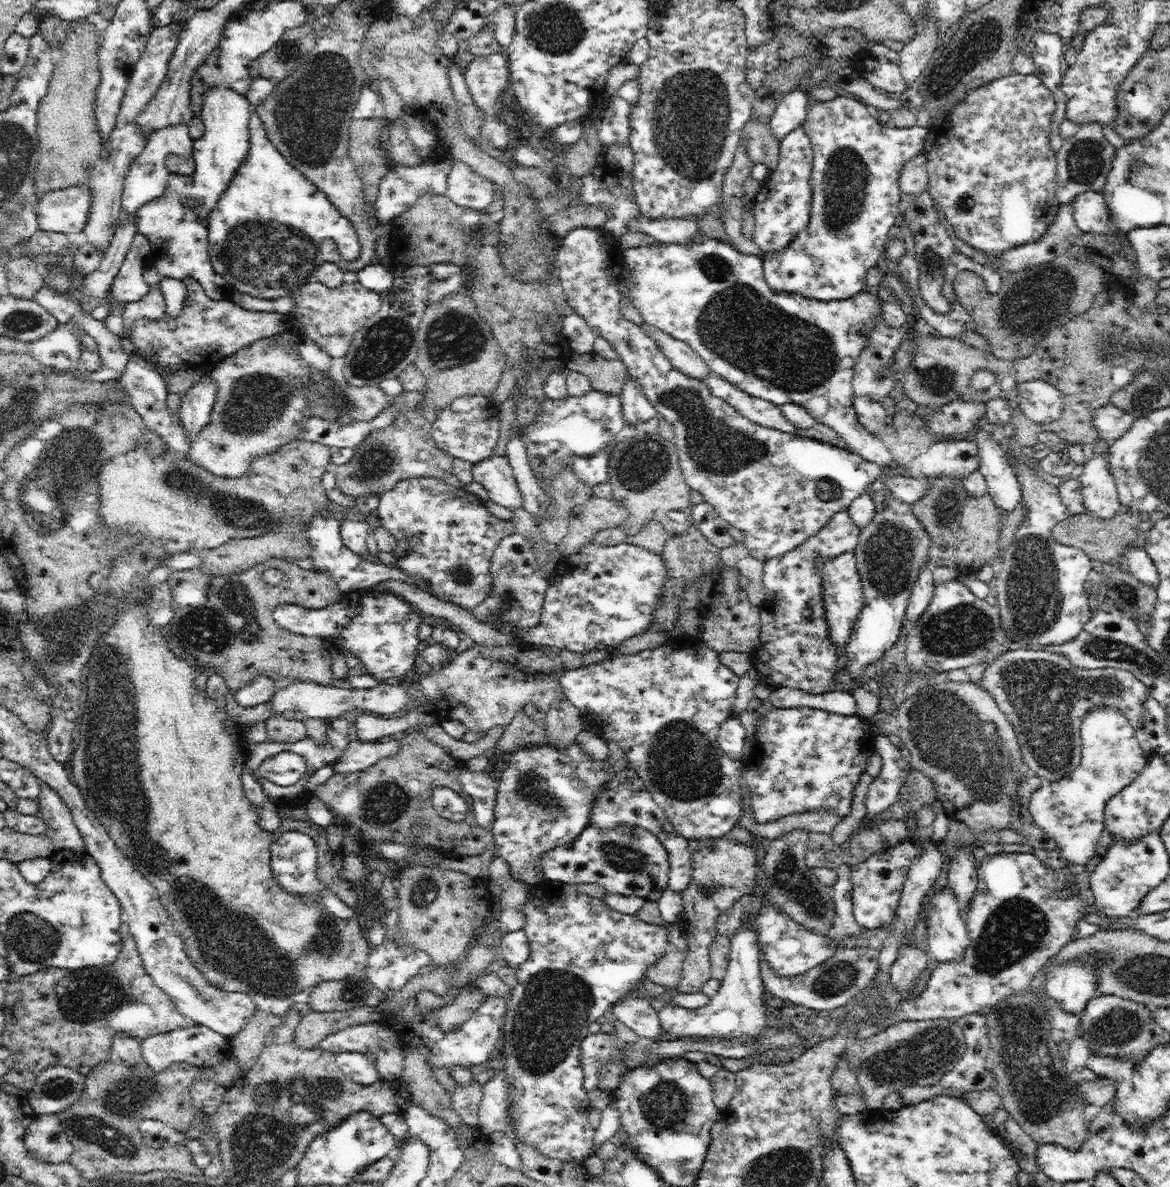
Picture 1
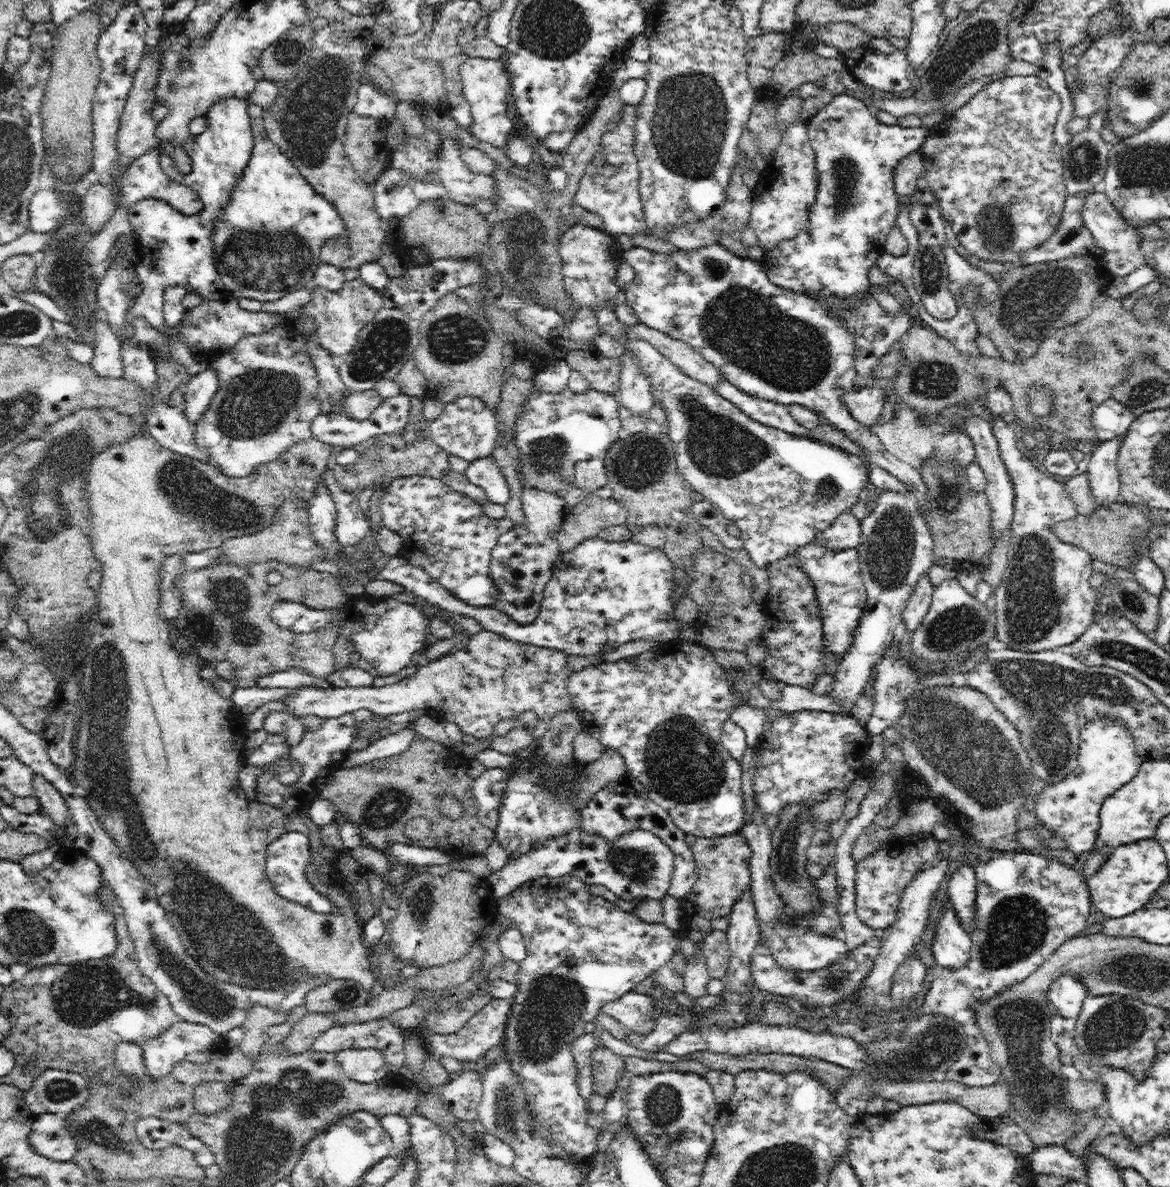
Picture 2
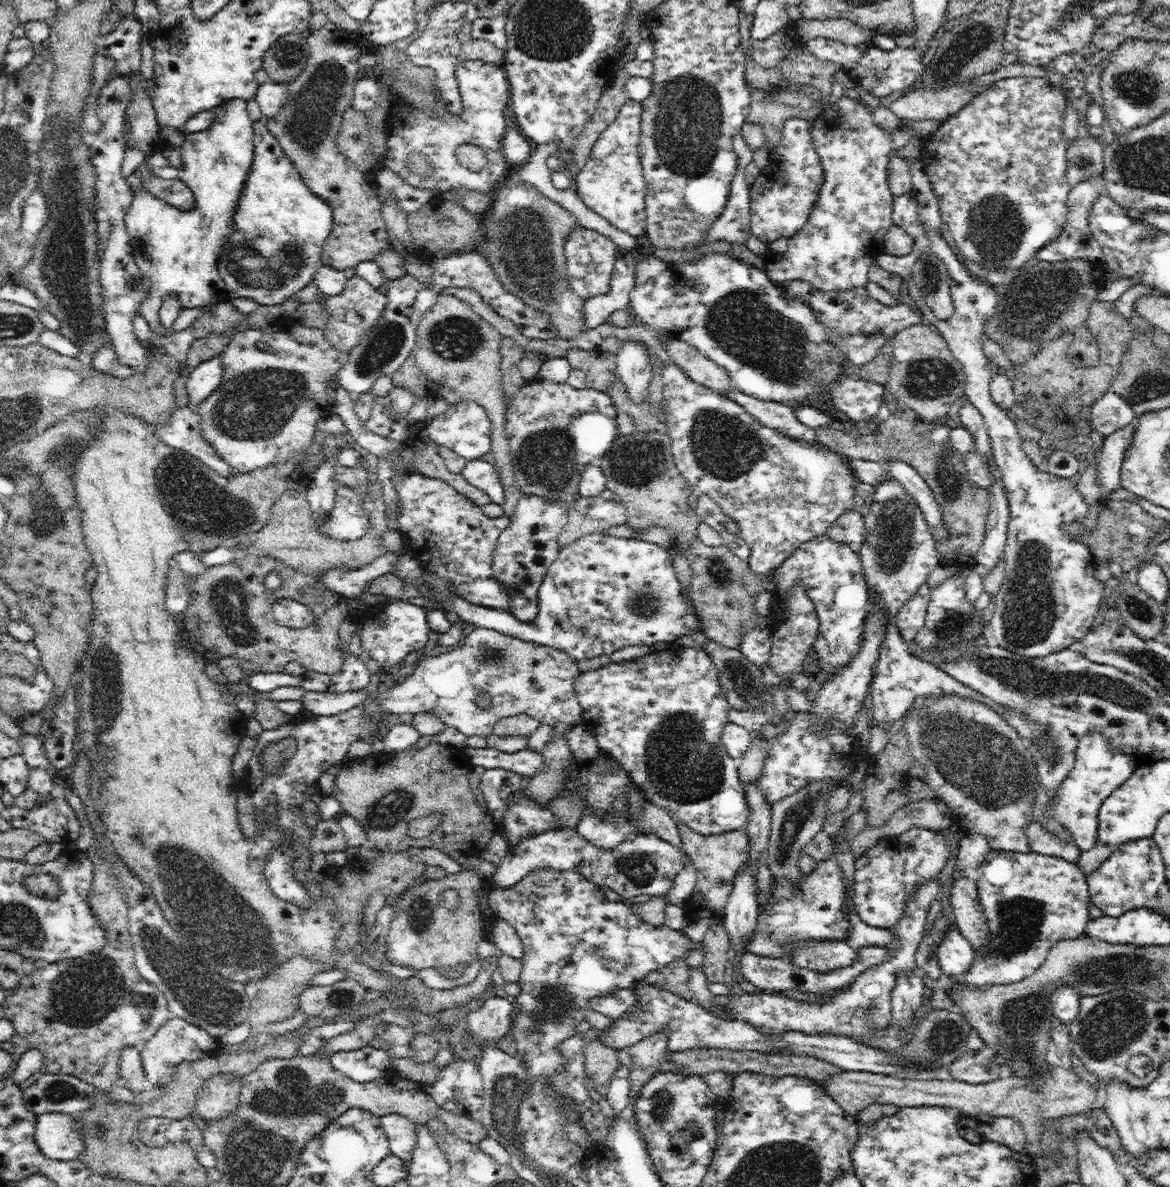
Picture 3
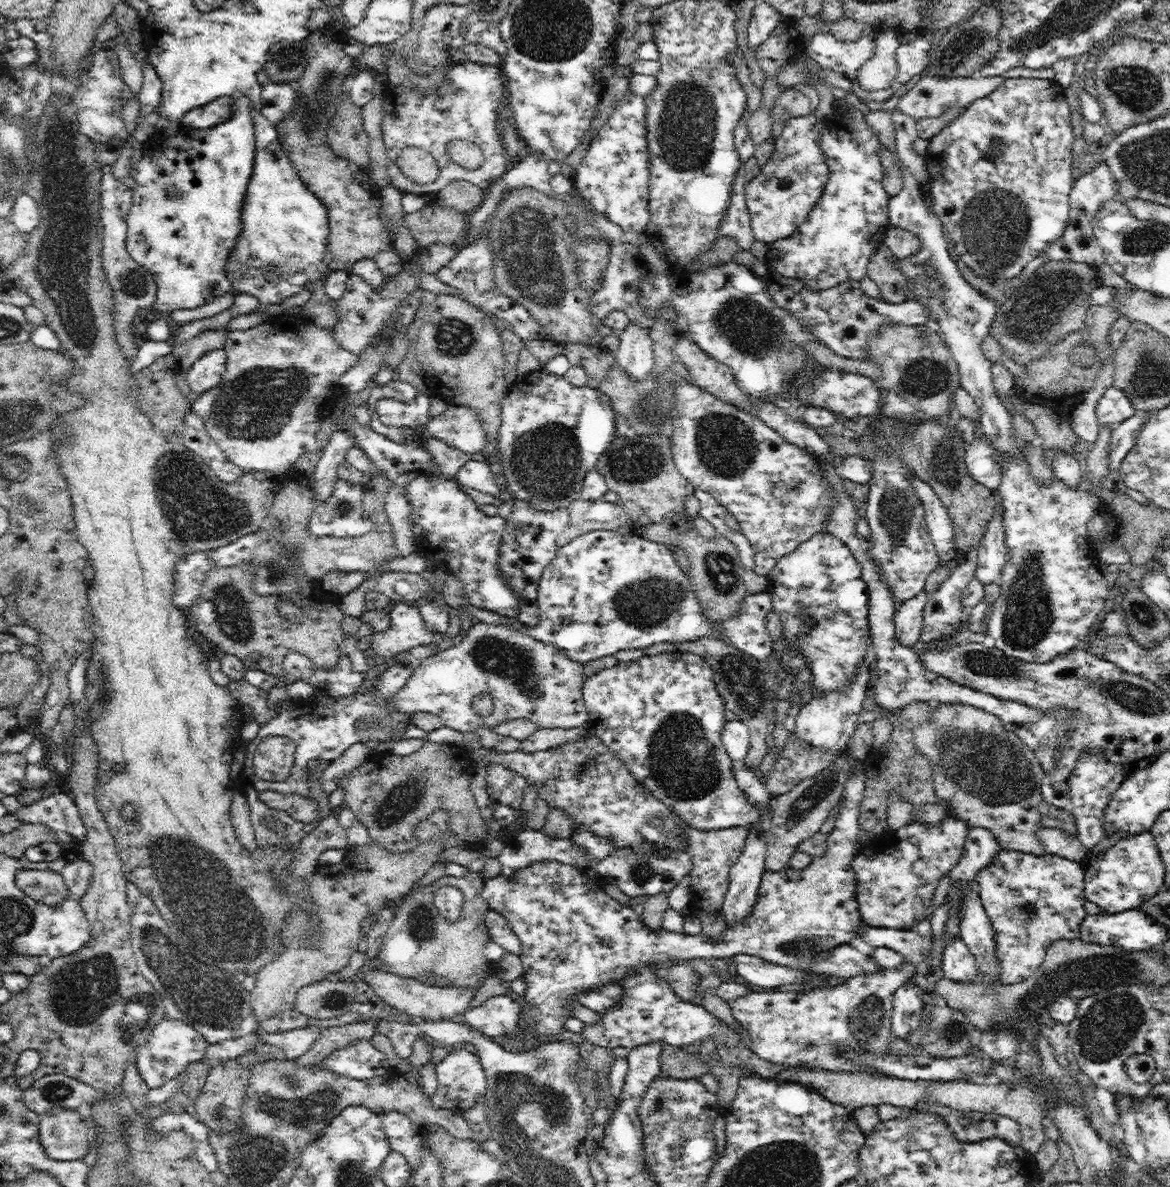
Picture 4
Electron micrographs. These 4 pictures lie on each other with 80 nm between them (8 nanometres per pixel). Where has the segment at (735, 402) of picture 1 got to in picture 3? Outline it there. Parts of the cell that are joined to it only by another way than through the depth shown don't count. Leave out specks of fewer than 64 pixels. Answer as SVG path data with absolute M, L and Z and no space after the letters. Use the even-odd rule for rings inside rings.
M732 389L727 396L730 397L730 400L734 400L740 406L743 406L748 414L751 414L764 426L776 429L779 433L798 441L819 443L815 429L802 424L797 419L790 403L764 401L736 389Z

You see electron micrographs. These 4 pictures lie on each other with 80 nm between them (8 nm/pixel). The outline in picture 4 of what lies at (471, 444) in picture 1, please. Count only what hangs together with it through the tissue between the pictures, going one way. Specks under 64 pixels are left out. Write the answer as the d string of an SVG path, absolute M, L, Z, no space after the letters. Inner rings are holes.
M450 404L444 412L430 419L427 429L438 440L470 455L482 452L488 441L476 410L460 404Z

